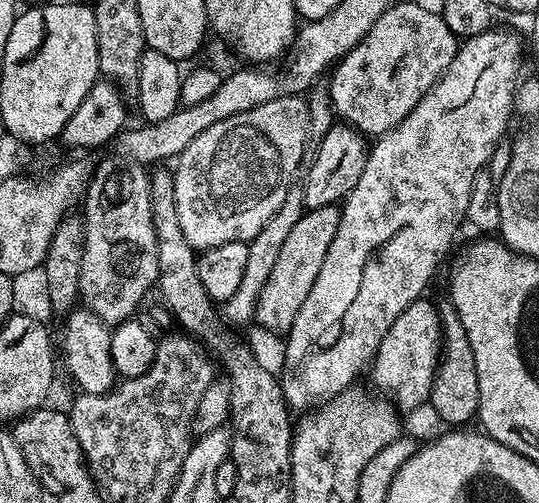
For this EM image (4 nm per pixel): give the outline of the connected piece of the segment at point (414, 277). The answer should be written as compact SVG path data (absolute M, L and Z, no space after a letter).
M490 27L474 37L466 37L460 42L455 59L445 68L445 73L440 81L436 81L415 103L411 112L400 121L400 123L391 131L382 133L380 137L372 142L367 167L363 167L363 175L359 175L359 183L345 198L340 206L341 218L339 219L339 231L335 231L335 240L331 242L331 247L327 247L327 259L323 259L323 268L319 270L319 275L315 278L315 287L311 287L311 292L307 294L307 299L303 302L303 307L299 307L299 315L295 315L295 323L291 323L285 341L285 370L279 373L281 390L285 396L285 402L288 403L290 410L300 411L308 410L310 407L316 407L329 398L334 397L336 393L341 393L344 389L350 388L353 381L361 373L361 368L368 366L374 355L377 353L379 343L387 331L391 331L391 323L407 311L407 307L412 301L418 300L421 293L429 285L429 280L437 273L437 268L441 265L441 260L445 257L445 252L453 245L453 240L457 237L461 225L465 221L465 212L467 211L467 199L471 195L471 187L475 175L491 159L497 145L502 144L505 128L509 125L509 116L514 116L513 92L517 89L519 74L521 69L521 41L509 29L497 29Z

